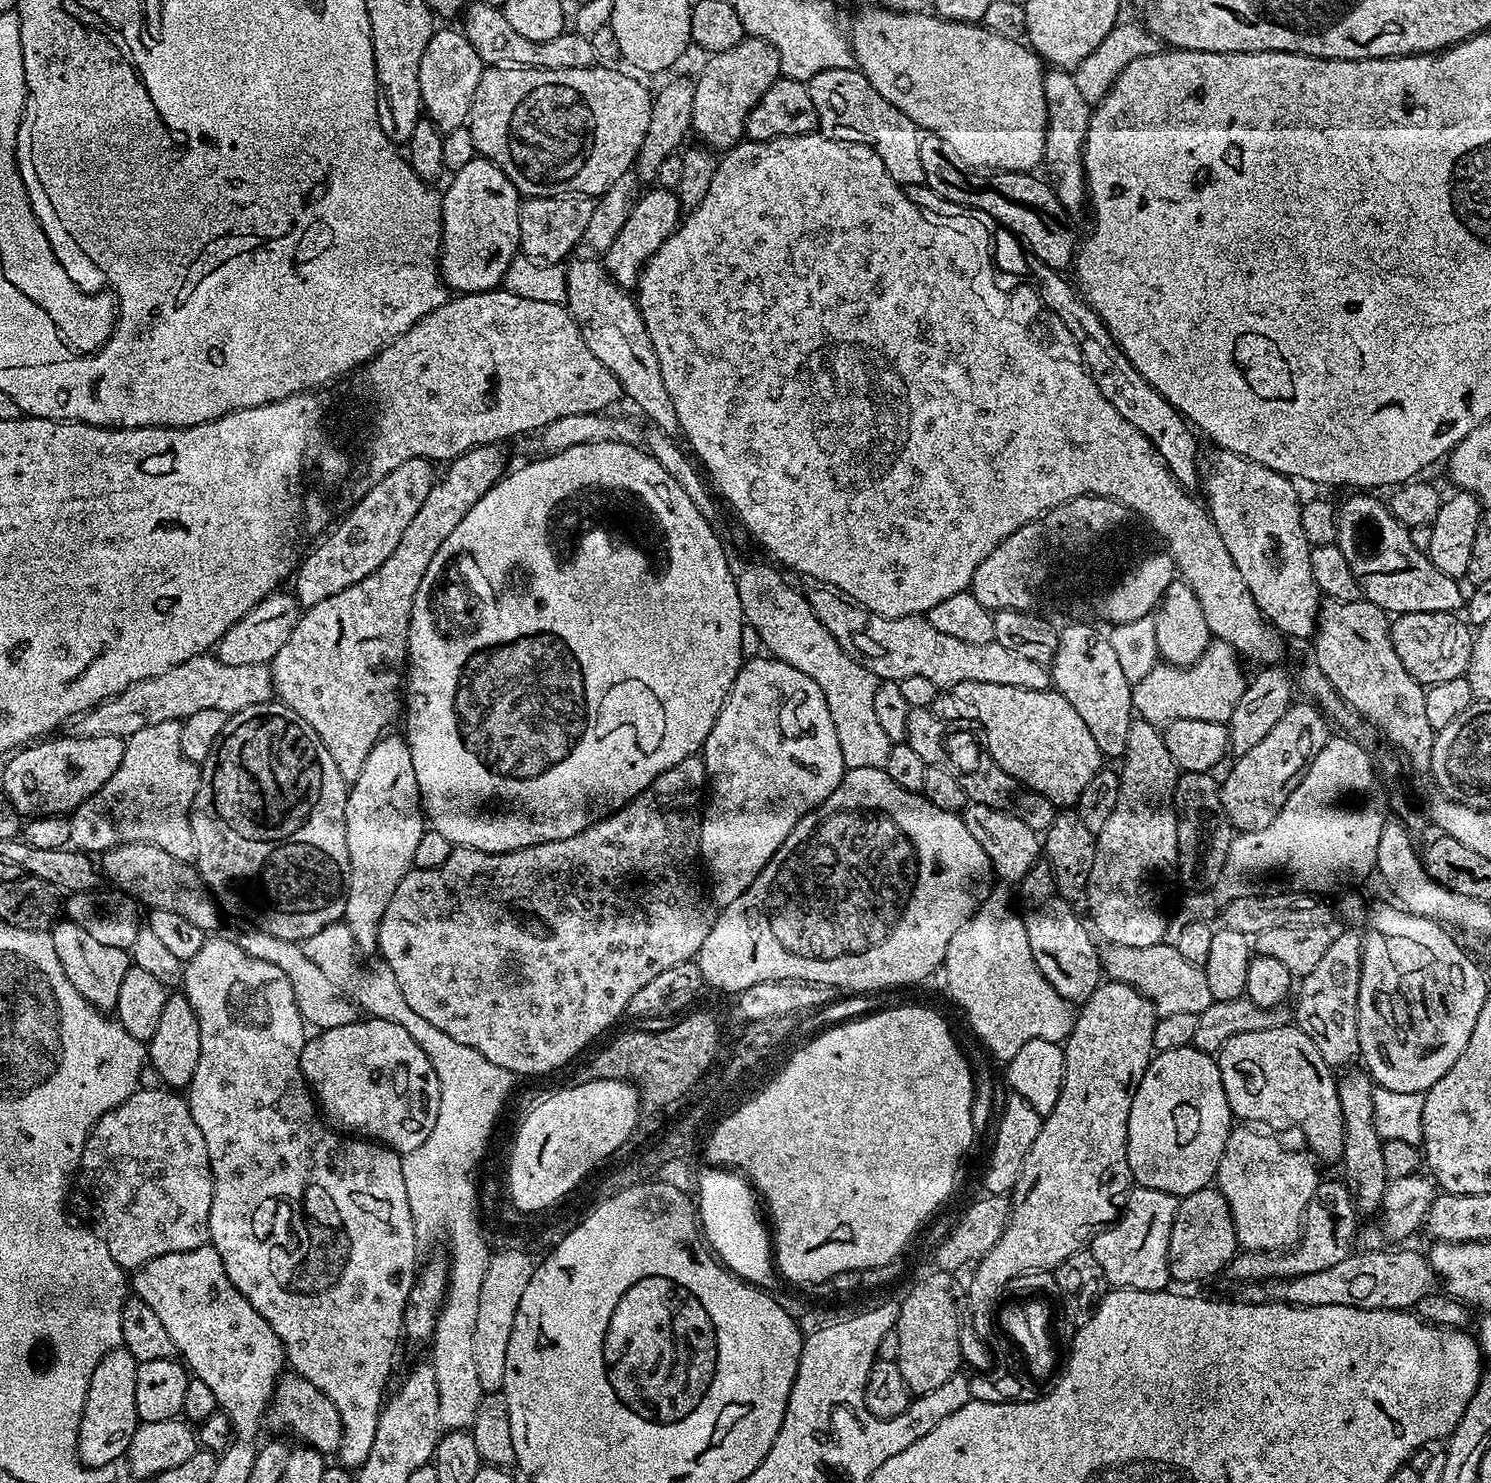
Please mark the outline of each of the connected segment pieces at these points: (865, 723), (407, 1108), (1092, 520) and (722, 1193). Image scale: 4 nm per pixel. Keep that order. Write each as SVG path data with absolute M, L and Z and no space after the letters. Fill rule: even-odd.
M780 590L773 594L765 594L762 598L754 599L753 602L746 602L742 605L744 609L744 620L754 630L758 630L761 645L768 648L773 657L778 660L785 660L794 670L802 670L810 679L818 684L826 706L830 710L830 718L834 722L834 730L838 734L838 746L842 746L842 758L845 769L850 768L883 768L886 758L890 754L893 741L888 739L886 730L878 723L878 717L874 715L874 694L878 677L864 667L859 659L850 657L844 653L845 649L826 630L819 620L817 613L813 612L808 600L799 596L796 592Z
M357 1018L352 1021L350 1026L326 1028L317 1036L320 1036L317 1040L309 1039L306 1044L307 1051L309 1053L316 1052L317 1056L317 1060L312 1060L309 1064L307 1061L306 1080L315 1099L322 1102L323 1111L325 1113L327 1113L326 1111L332 1112L333 1118L338 1123L349 1128L349 1130L346 1129L349 1133L371 1138L373 1141L391 1148L394 1152L403 1154L422 1145L422 1142L426 1141L430 1134L430 1130L434 1128L438 1112L434 1112L434 1102L432 1102L432 1110L428 1106L414 1104L414 1071L410 1072L410 1068L408 1068L408 1088L412 1088L412 1092L396 1092L396 1088L400 1088L400 1084L404 1084L404 1066L398 1066L402 1052L410 1050L412 1062L417 1053L416 1048L413 1048L414 1038L410 1038L407 1030L389 1020ZM366 1058L378 1058L378 1060L374 1060L378 1064L378 1068L400 1068L400 1084L396 1084L396 1072L372 1072L374 1062L372 1060L366 1062Z
M1078 496L1074 500L1066 501L1065 504L1059 504L1056 508L1049 508L1045 515L1039 516L1039 518L1032 520L1018 530L1014 530L1014 534L1010 534L1010 538L1006 538L999 544L988 555L986 562L982 562L982 566L978 566L970 585L972 596L982 606L996 612L1023 612L1025 614L1053 612L1056 616L1073 616L1071 619L1076 622L1096 622L1092 620L1101 620L1102 623L1108 624L1107 626L1129 624L1135 620L1145 619L1159 605L1164 592L1172 584L1174 565L1172 557L1168 555L1167 551L1151 552L1148 548L1140 548L1136 552L1135 546L1128 544L1127 538L1124 537L1124 523L1127 522L1128 516L1130 517L1129 509L1125 508L1119 500L1113 500L1110 496Z
M709 1168L701 1174L700 1186L696 1190L698 1222L709 1249L733 1275L739 1276L745 1283L770 1290L778 1281L778 1274L770 1234L758 1216L755 1199L757 1197L751 1185L739 1173L729 1169Z

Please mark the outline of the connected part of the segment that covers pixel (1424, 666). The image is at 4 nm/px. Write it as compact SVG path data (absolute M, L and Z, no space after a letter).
M1434 612L1418 614L1402 613L1392 620L1394 622L1392 624L1391 651L1402 662L1402 666L1406 666L1406 670L1409 674L1422 686L1442 682L1442 676L1444 676L1444 682L1446 682L1446 678L1454 678L1454 674L1459 674L1459 672L1454 672L1454 666L1452 666L1452 668L1446 666L1446 664L1454 664L1456 658L1462 660L1465 667L1466 660L1471 660L1474 634L1466 634L1466 629L1469 625L1465 623L1465 621L1460 621L1459 618L1459 615L1450 612Z

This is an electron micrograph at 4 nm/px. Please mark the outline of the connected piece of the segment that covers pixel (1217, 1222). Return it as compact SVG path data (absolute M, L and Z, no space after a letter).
M1209 1186L1198 1190L1194 1194L1183 1197L1177 1203L1168 1243L1168 1274L1173 1281L1208 1280L1211 1276L1218 1275L1223 1268L1225 1271L1226 1266L1231 1265L1237 1252L1238 1245L1236 1230L1232 1227L1232 1213L1229 1212L1228 1204L1215 1187Z

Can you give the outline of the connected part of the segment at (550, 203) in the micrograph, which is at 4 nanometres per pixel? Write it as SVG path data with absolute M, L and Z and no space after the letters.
M575 194L534 196L525 199L520 205L518 218L519 251L531 257L536 264L545 266L559 265L559 260L567 261L572 247L584 240L584 232L590 223L593 207L593 201L589 197Z

